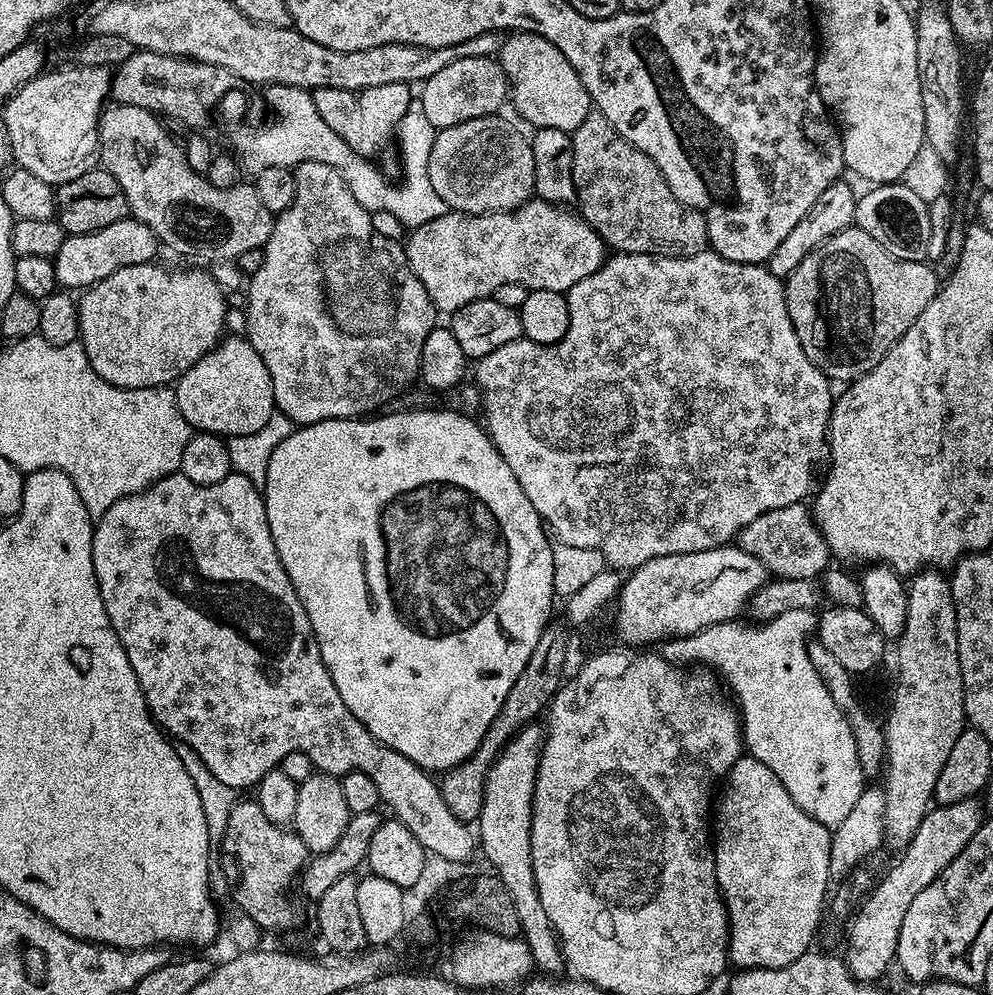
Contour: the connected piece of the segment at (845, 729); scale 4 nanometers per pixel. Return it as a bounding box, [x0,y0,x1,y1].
[662,609,866,830]

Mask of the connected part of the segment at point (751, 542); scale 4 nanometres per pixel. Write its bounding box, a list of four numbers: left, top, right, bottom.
[738,502,830,581]

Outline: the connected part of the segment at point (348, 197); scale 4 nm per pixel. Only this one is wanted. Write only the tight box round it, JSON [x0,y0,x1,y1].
[246,162,438,425]

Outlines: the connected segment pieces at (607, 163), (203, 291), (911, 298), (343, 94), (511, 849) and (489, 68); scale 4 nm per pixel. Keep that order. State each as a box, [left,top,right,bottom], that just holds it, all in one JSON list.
[[570,112,709,256],[76,262,226,388],[784,227,942,382],[311,82,414,158],[478,722,566,974],[418,56,510,130]]

